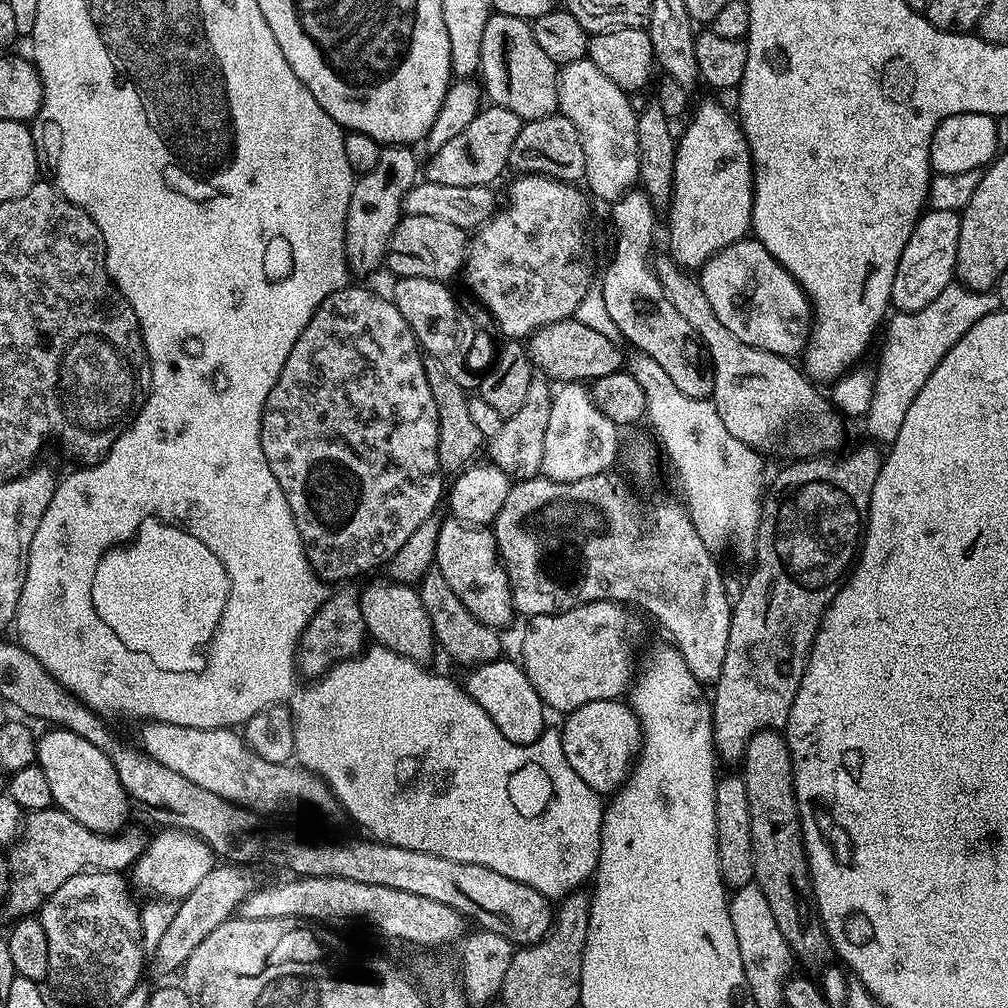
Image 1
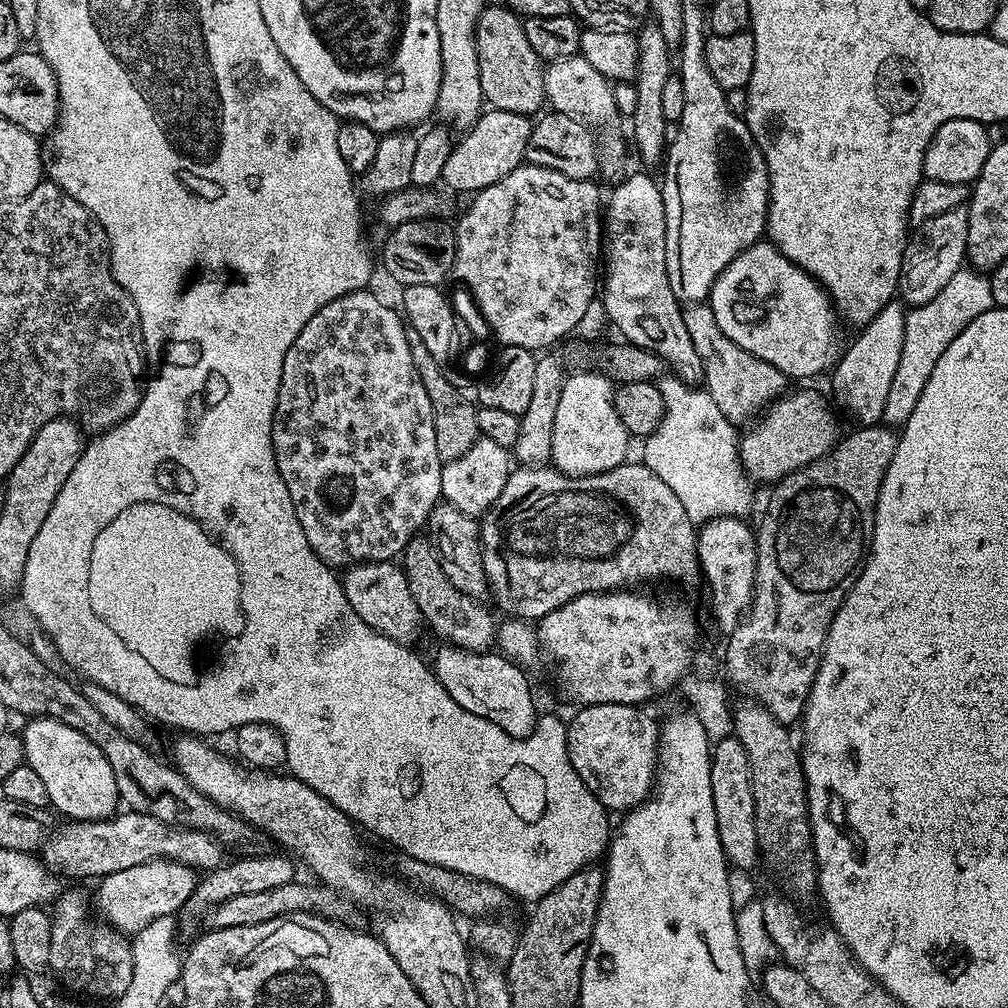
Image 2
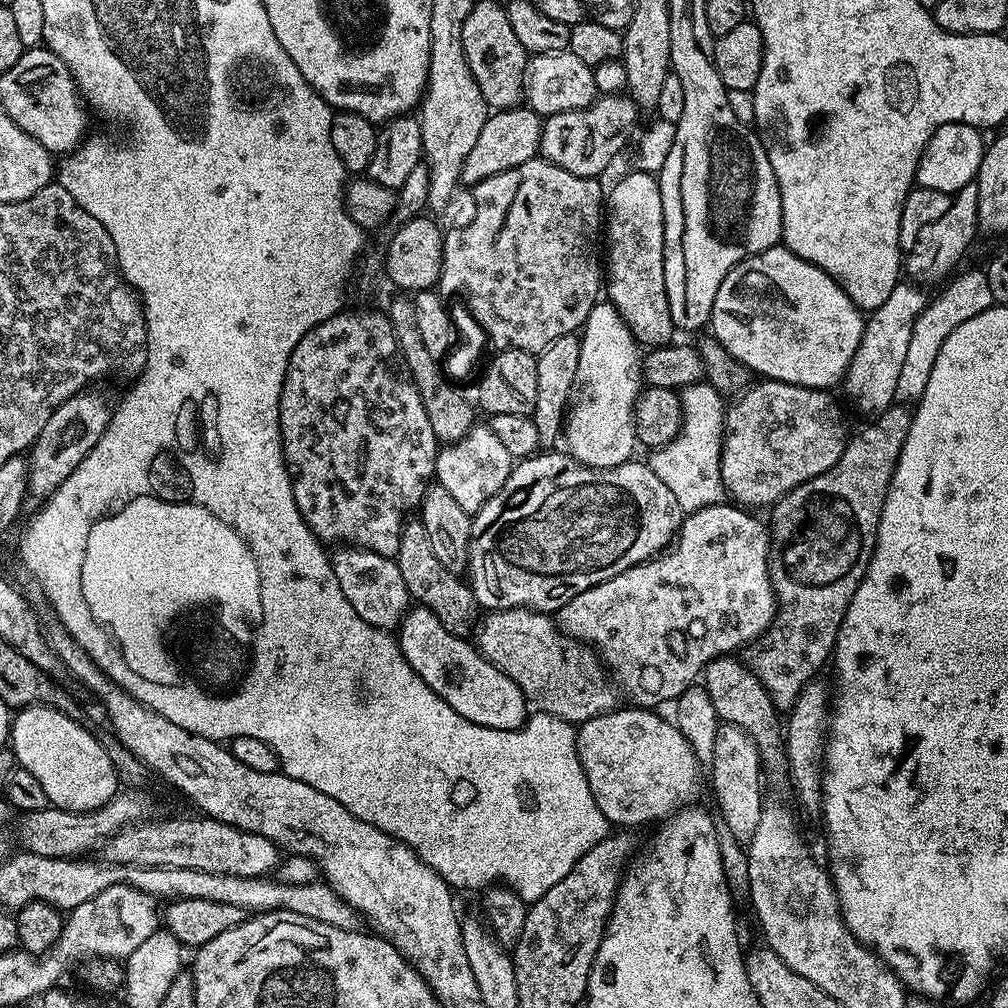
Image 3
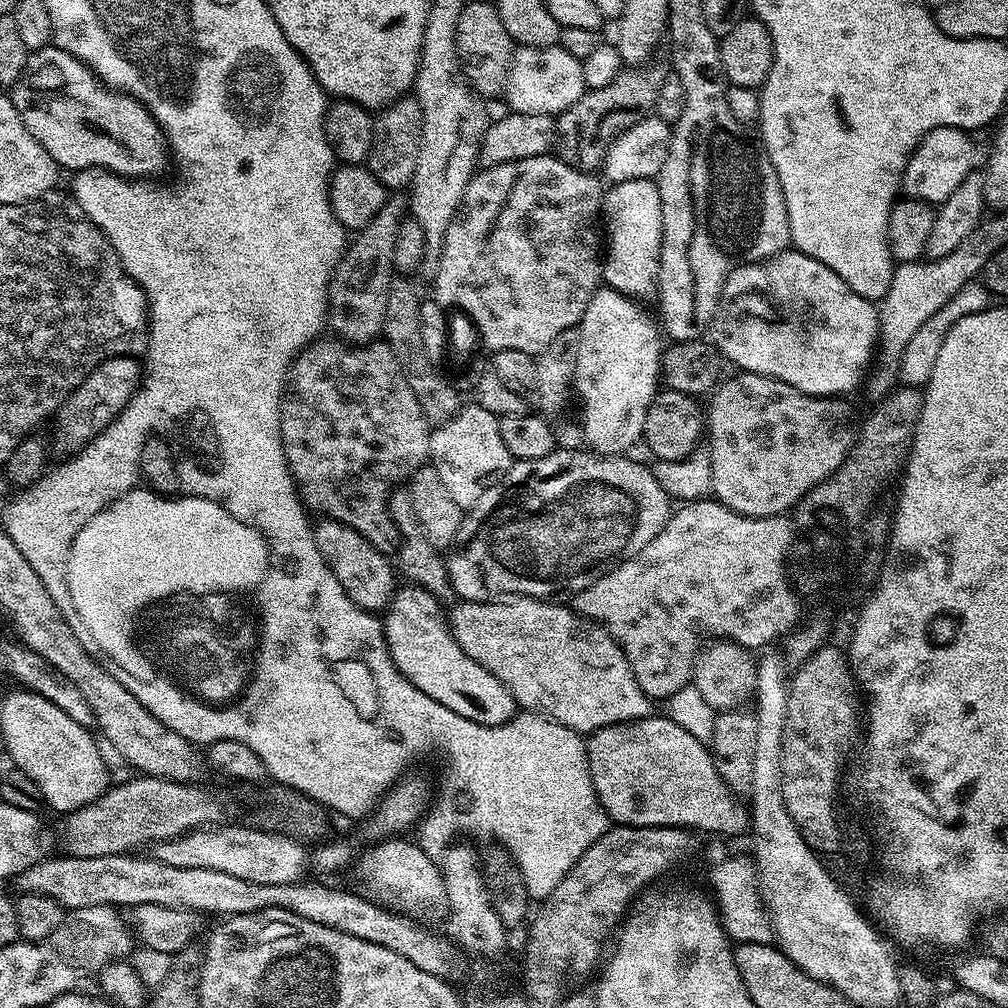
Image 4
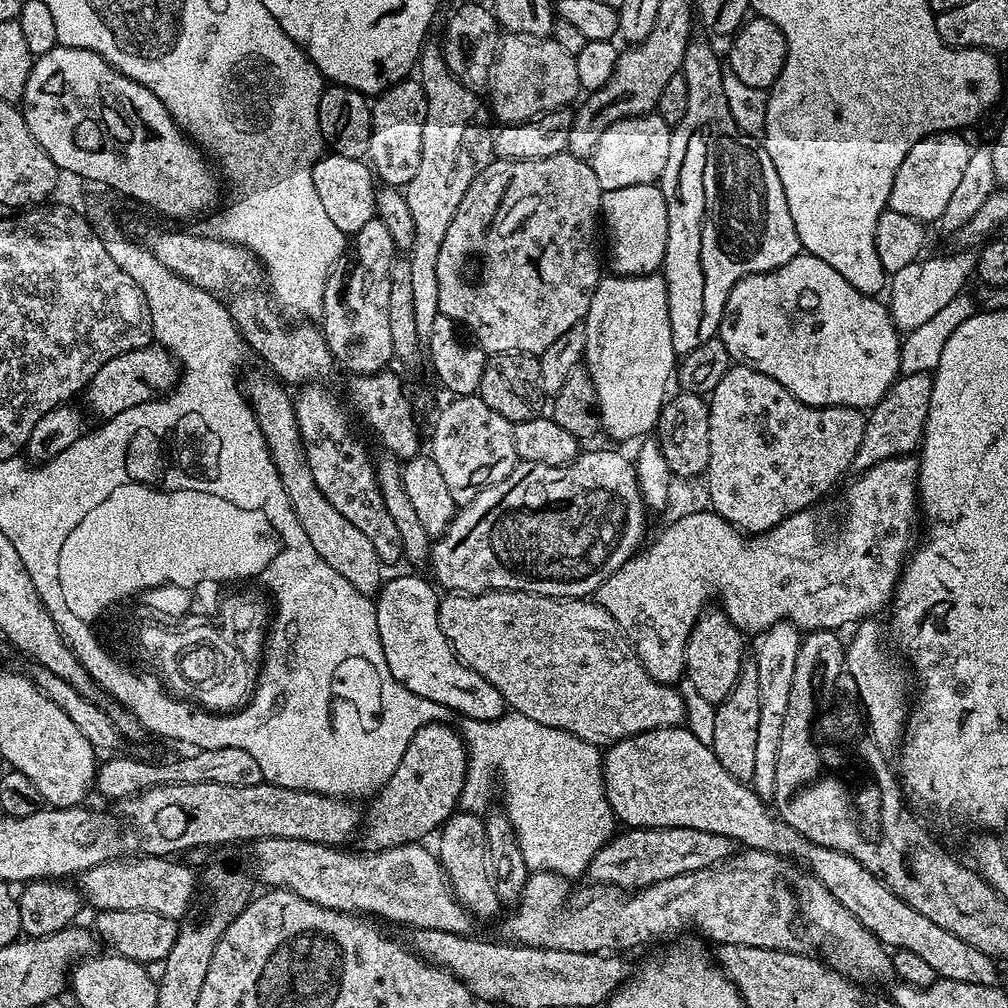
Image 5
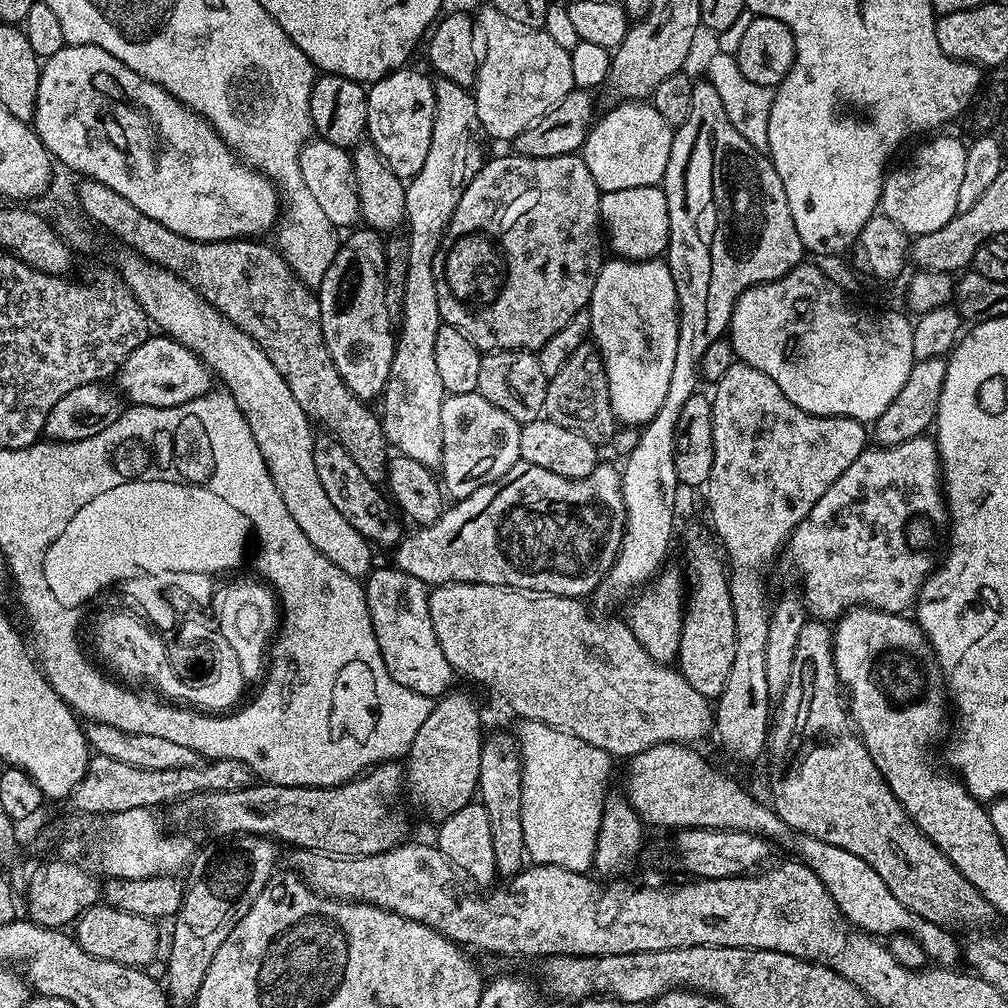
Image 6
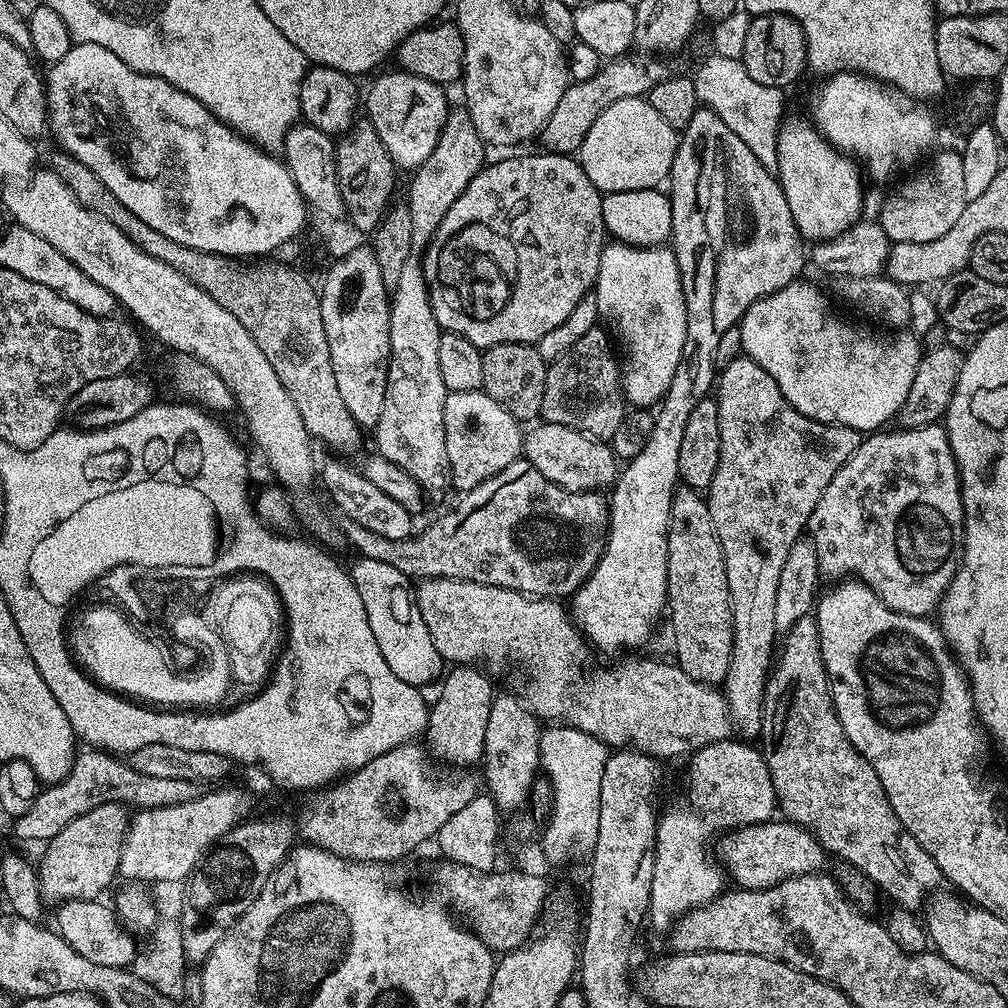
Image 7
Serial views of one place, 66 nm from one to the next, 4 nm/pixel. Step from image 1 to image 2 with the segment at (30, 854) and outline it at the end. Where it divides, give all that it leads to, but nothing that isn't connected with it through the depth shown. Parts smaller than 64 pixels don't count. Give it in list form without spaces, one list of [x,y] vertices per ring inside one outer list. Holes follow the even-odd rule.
[[[124,810],[107,820],[78,820],[65,825],[65,828],[57,827],[53,831],[42,849],[44,863],[51,871],[65,877],[103,878],[118,874],[118,870],[130,870],[130,866],[142,866],[151,860],[173,860],[197,870],[211,870],[219,868],[226,860],[224,845],[210,834],[193,828],[176,828],[141,812]]]

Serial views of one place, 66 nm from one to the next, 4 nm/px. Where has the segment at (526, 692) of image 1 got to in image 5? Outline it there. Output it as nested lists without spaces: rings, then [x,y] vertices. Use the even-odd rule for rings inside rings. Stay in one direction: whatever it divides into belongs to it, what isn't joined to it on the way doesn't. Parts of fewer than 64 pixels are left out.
[[[420,576],[385,579],[374,597],[386,666],[390,666],[390,674],[394,674],[406,690],[422,698],[430,698],[430,702],[438,702],[449,713],[461,712],[461,717],[474,721],[496,720],[506,711],[502,694],[498,694],[482,674],[470,670],[456,657],[446,634],[442,634],[441,597],[436,596],[437,589],[433,581],[428,580]]]

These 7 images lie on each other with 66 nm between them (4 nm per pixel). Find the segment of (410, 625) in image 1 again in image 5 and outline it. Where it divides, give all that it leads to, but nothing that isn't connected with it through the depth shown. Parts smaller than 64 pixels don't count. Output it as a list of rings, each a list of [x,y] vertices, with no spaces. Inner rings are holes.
[[[252,376],[248,384],[246,380],[246,399],[252,406],[252,413],[258,418],[258,426],[274,458],[278,478],[282,478],[282,486],[286,486],[286,498],[290,498],[290,506],[294,514],[298,514],[298,522],[302,522],[302,530],[306,530],[306,538],[310,538],[314,550],[318,550],[319,556],[322,557],[322,562],[327,562],[335,572],[342,574],[342,578],[346,578],[346,582],[350,582],[354,590],[375,597],[382,583],[382,565],[378,550],[374,550],[370,538],[366,538],[366,534],[362,534],[362,530],[358,530],[354,522],[342,518],[342,514],[338,514],[338,510],[334,510],[334,506],[326,502],[326,494],[318,490],[304,453],[293,397],[279,379],[268,376]]]

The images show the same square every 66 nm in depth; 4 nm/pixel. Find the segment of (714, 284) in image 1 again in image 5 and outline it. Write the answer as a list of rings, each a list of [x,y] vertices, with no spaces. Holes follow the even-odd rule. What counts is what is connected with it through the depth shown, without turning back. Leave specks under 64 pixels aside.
[[[801,254],[790,258],[790,262],[786,262],[786,266],[778,266],[772,272],[755,272],[739,280],[734,286],[734,290],[730,290],[730,294],[726,298],[718,338],[724,343],[736,364],[744,364],[748,368],[753,368],[774,378],[774,382],[786,386],[786,390],[790,390],[790,394],[794,394],[794,398],[819,408],[841,404],[847,408],[870,410],[886,395],[889,386],[896,381],[896,377],[901,375],[900,341],[902,333],[892,320],[892,313],[888,311],[887,303],[881,302],[875,296],[862,294],[854,286],[850,286],[850,282],[846,282],[846,278],[842,274],[838,274],[838,270],[834,270],[834,266],[826,266],[826,262],[822,262],[822,258],[817,256]]]

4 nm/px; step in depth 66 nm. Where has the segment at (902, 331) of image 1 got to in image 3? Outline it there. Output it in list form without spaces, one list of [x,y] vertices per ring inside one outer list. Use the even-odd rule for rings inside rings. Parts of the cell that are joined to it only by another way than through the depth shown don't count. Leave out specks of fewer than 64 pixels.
[[[978,266],[978,268],[968,268],[965,272],[959,272],[957,271],[943,285],[945,288],[933,300],[931,297],[925,303],[922,314],[918,314],[918,318],[912,323],[910,346],[906,349],[906,358],[898,377],[897,401],[919,400],[922,390],[926,390],[926,382],[930,382],[930,370],[934,370],[934,362],[938,358],[938,350],[942,350],[942,342],[946,342],[946,338],[950,338],[950,334],[954,334],[954,330],[958,330],[962,322],[974,318],[974,314],[982,314],[982,310],[993,307],[990,282],[986,278],[984,268]]]

